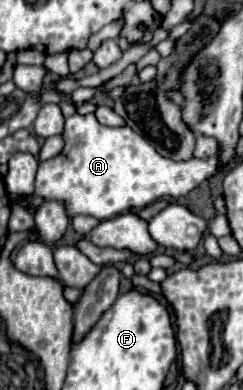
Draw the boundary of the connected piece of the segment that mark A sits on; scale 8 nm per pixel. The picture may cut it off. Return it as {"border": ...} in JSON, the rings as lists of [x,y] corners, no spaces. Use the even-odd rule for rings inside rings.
{"border":[[[94,114],[66,118],[62,138],[62,152],[38,166],[36,194],[44,200],[62,202],[70,218],[86,214],[96,220],[108,220],[126,210],[140,210],[162,196],[186,196],[202,180],[222,170],[218,156],[208,160],[192,158],[188,162],[164,158],[132,128],[102,126]]]}

